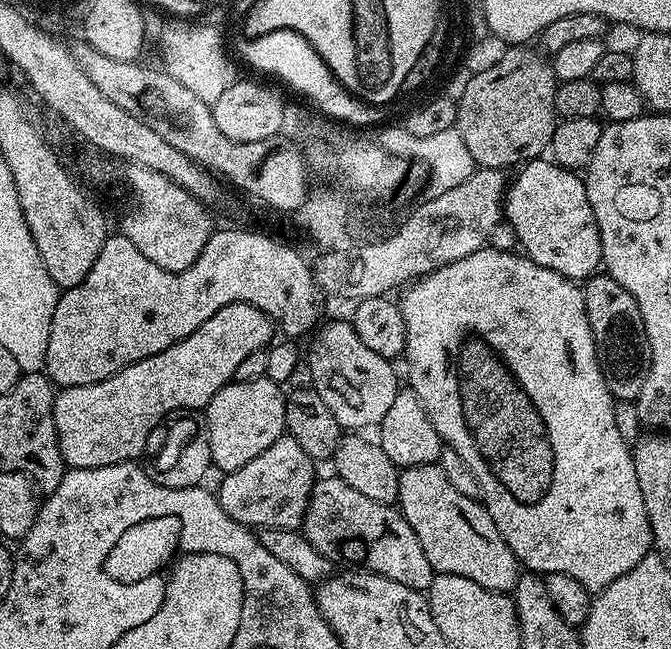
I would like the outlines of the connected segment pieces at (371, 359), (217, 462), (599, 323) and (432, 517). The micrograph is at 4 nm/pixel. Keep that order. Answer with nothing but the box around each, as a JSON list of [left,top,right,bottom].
[[306,319,398,430],[206,380,286,473],[582,274,652,401],[398,463,522,593]]

